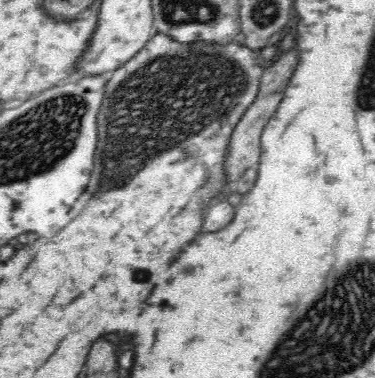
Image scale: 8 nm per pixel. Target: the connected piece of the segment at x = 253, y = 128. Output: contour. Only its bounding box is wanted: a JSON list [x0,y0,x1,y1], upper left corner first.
[224,52,297,184]

